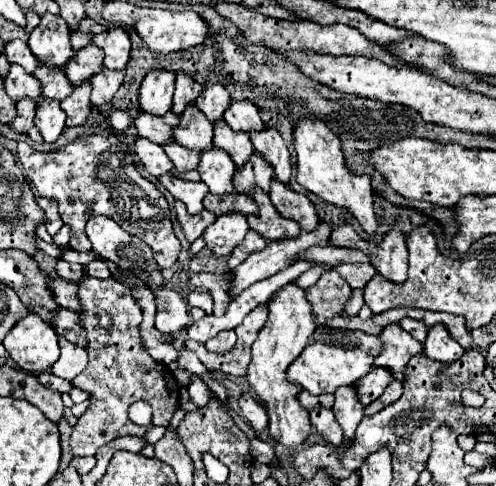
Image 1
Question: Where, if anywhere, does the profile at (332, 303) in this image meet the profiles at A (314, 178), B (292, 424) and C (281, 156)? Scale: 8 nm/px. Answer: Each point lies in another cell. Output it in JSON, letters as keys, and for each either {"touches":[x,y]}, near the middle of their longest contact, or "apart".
{"A":"apart","B":{"touches":[311,309]},"C":"apart"}

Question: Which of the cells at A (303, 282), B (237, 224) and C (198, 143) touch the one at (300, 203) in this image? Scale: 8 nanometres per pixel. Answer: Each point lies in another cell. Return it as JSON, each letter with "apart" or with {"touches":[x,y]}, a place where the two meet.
{"A":"apart","B":"apart","C":"apart"}

